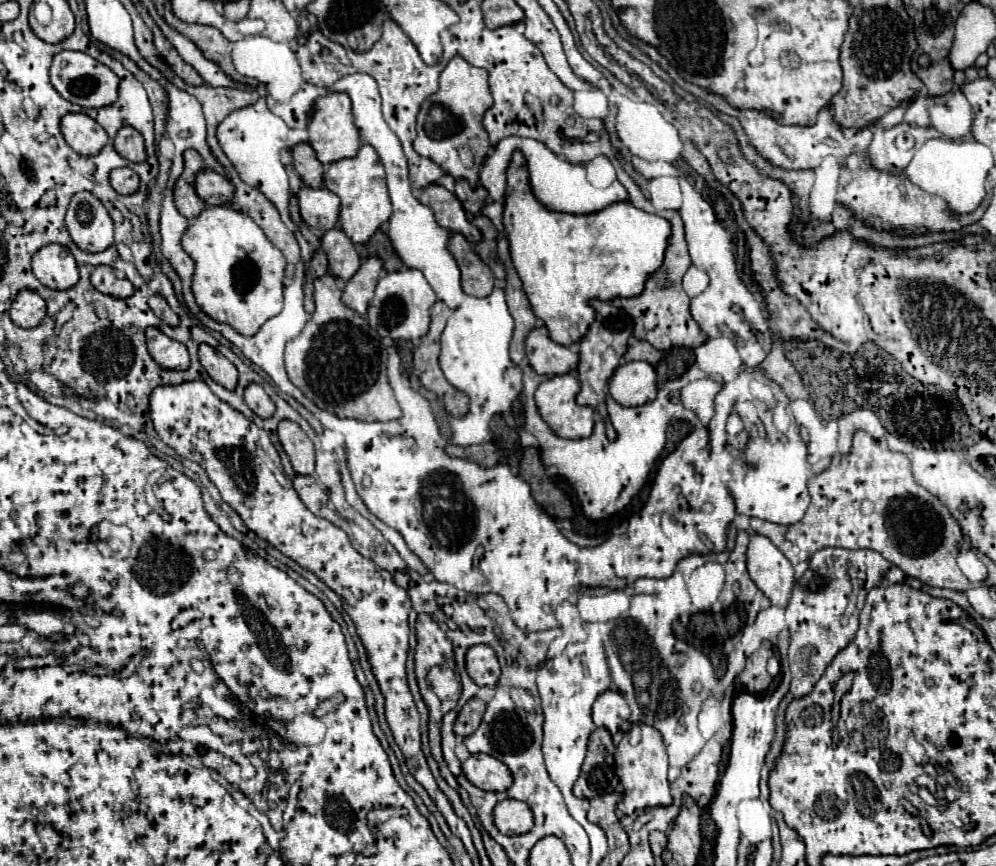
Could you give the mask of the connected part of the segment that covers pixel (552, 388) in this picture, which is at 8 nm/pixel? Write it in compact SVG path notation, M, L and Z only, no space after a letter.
M560 374L544 380L536 390L536 404L540 416L550 424L554 434L560 438L588 438L594 428L594 408L592 406L578 406L576 394L580 392L580 382L574 374Z

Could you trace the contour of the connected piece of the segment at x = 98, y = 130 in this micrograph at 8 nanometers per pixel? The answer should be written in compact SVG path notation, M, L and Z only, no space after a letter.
M66 114L60 128L70 148L84 156L96 156L108 142L106 130L86 114Z

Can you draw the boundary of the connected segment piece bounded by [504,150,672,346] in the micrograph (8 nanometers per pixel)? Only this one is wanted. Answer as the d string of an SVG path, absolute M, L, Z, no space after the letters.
M520 150L514 152L508 166L508 190L504 202L504 228L510 240L512 262L518 270L518 276L524 284L524 292L532 304L534 314L546 324L550 338L562 346L582 340L588 326L594 322L594 308L590 300L614 300L614 298L632 298L642 294L644 282L662 266L664 250L668 248L668 234L672 226L666 218L658 214L648 214L632 202L614 202L604 210L592 214L566 214L546 208L536 200L528 182L526 158Z

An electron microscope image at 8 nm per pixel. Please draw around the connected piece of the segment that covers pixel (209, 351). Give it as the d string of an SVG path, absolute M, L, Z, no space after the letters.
M200 344L198 356L200 356L200 364L206 368L206 372L210 374L212 380L216 380L218 384L222 384L228 390L236 388L238 370L226 356L222 356L216 348L212 348L208 344Z

